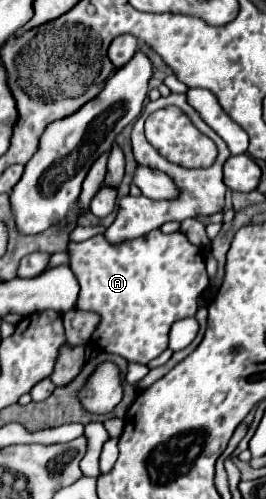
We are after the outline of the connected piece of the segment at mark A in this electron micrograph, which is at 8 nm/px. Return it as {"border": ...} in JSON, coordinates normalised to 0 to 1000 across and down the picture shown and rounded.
{"border":[[[583,459],[545,475],[455,483],[455,491],[410,491],[395,471],[357,471],[312,487],[267,487],[252,499],[267,507],[259,531],[274,531],[267,539],[305,571],[282,619],[350,623],[380,635],[350,667],[350,687],[365,687],[383,703],[462,711],[492,727],[545,731],[605,711],[628,699],[628,667],[650,643],[726,635],[741,627],[741,595],[786,575],[786,551],[771,543],[771,519],[756,499],[718,491],[680,467],[620,471]]]}

